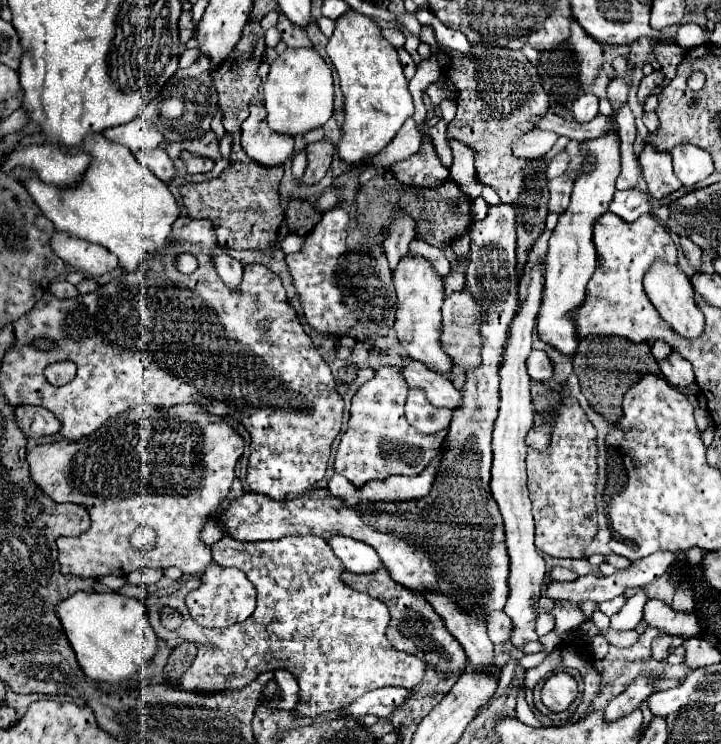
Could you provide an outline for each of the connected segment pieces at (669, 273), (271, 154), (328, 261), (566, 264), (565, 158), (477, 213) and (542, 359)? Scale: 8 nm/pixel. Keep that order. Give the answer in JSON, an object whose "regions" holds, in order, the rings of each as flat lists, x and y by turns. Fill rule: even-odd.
{"regions":[[[653,263,651,269,647,271,645,279,643,279,645,291,651,299,651,303,655,305,655,309,659,311,659,315,663,317,663,321,683,339,697,339,699,335,703,335,703,327,705,327,705,319,703,313,699,311,699,307,695,305,695,293,693,287,689,283,689,279,685,277,685,273,679,269,679,265,669,265,669,263]],[[251,105,249,117,241,123,243,151,263,167,283,165,293,157,293,139,273,133,267,127,267,111,263,105]],[[333,207,323,215,323,219,313,227,313,231,307,235,303,247,295,255,287,255,287,263,291,267,293,285,297,293,301,295,303,313,311,327,315,327,321,333,343,333,345,329,355,325,355,315,345,309,343,295,333,283,333,271,337,267,339,255,345,253,345,237,347,237,347,223,349,215,341,207]],[[609,131,597,139,585,139,579,143,581,153,585,159,593,157,591,169,581,173,575,179,571,203,567,211,561,213,557,227,549,239,549,251,545,257,545,295,543,307,537,317,537,333,539,337,559,349,565,355,573,355,577,349,575,325,569,319,569,311,575,311,583,303,587,281,591,279,597,267,597,253,593,245,593,223,597,217,607,213,609,201,615,193,615,179,619,175,619,135]],[[557,153,555,157,553,157,553,161,549,163,549,167,547,167,547,179,555,179,555,177,559,177,559,175,563,175,565,173,565,169,567,169,567,163,569,163,569,155,567,153]],[[477,197,477,199,475,199,475,203,471,205,473,219,475,219,475,221,481,221,481,219,485,219,485,217,487,217,487,211,489,211,489,205,485,203,485,199,483,199,483,197]],[[531,351,527,359,529,377,535,381,547,381,553,377,553,363,545,351]]]}

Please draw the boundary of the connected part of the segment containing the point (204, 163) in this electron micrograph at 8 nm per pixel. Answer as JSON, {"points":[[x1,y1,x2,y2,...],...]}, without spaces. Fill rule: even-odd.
{"points":[[183,153,183,161,187,163,187,171,189,173,207,173,213,169,213,161,205,159,205,157,197,157,193,153]]}

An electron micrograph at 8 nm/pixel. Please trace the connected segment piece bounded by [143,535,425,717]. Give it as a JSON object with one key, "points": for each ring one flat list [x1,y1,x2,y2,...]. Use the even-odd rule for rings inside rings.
{"points":[[225,535,215,545,211,545,211,553,213,553,215,563,219,563,223,567,237,567,237,569,245,571,247,579,257,589,257,607,249,619,245,619,243,623,231,625,227,629,199,627,191,619,191,615,187,611,187,603,185,603,185,595,191,589,197,589,201,585,198,576,188,580,173,595,163,595,163,597,149,595,143,601,143,605,147,607,147,613,149,613,149,621,155,629,155,633,159,635,159,639,165,639,167,643,183,643,183,641,197,643,197,657,193,661,193,665,187,669,187,673,183,675,183,679,179,681,181,689,203,691,203,693,239,689,239,687,249,685,263,671,287,669,297,677,299,687,301,687,301,691,299,691,301,703,295,709,297,715,315,717,321,713,343,709,367,691,387,687,387,685,413,689,417,685,417,681,423,679,425,663,407,653,399,653,385,637,385,629,391,619,387,605,343,585,341,571,345,567,335,557,331,547,327,547,327,541,313,537,313,535,305,535,305,537,287,537,287,539,279,539,279,541,243,543,243,541,237,541,229,535],[163,605,173,607,183,615,183,623,179,629,169,631,161,625,159,611]]}

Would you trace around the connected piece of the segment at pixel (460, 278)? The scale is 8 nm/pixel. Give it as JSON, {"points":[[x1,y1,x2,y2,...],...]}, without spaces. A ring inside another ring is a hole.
{"points":[[463,265,459,271,451,271,445,279,443,279,443,291,445,295,451,295,451,291,461,291,465,287,465,271]]}

